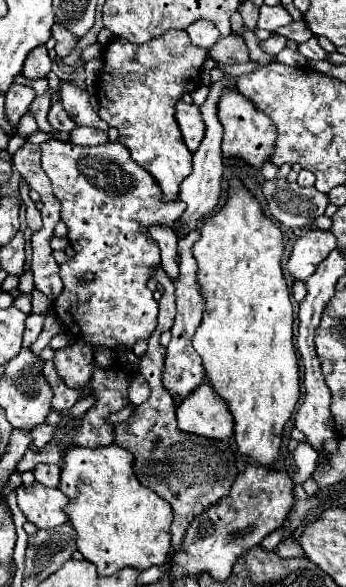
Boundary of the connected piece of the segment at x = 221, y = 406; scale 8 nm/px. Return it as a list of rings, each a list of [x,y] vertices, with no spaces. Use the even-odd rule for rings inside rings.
[[[203,382],[191,392],[191,398],[185,398],[177,408],[179,430],[199,434],[205,438],[225,440],[233,434],[235,420],[227,410],[227,402],[215,396],[209,382]]]

